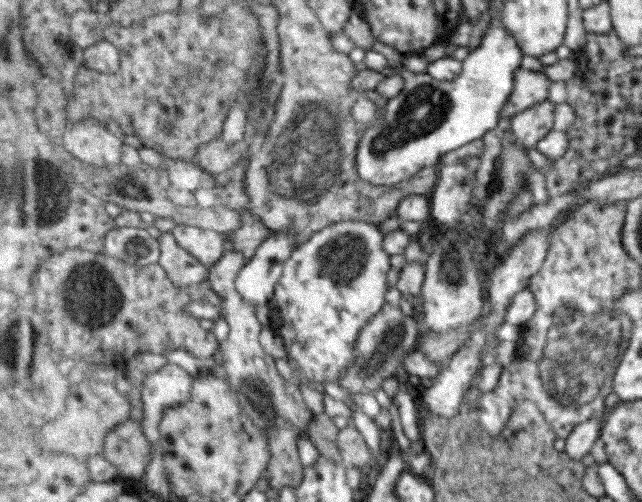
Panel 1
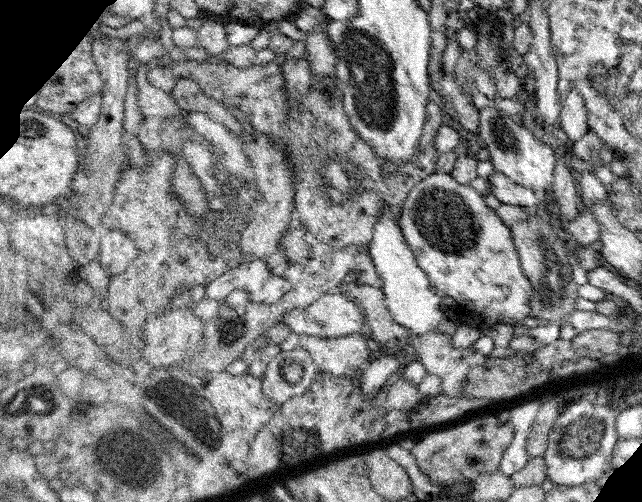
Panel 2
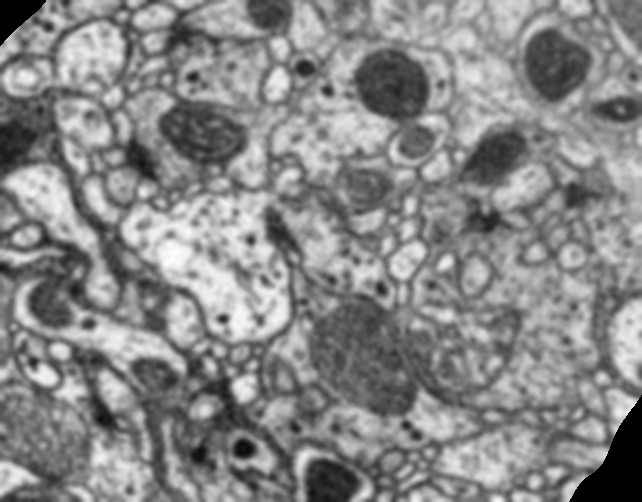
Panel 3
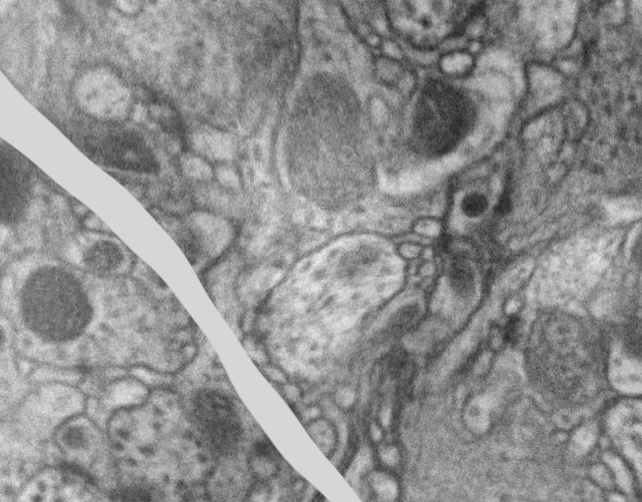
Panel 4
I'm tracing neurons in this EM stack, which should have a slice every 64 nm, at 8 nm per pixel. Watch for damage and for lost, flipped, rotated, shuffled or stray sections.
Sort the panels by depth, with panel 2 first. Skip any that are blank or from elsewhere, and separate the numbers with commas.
2, 1, 4, 3

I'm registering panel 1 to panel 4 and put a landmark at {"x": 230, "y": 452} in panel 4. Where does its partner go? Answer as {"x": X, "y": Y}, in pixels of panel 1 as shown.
{"x": 280, "y": 443}

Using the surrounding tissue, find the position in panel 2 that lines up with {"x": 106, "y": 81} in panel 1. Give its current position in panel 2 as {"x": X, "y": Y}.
{"x": 135, "y": 269}

